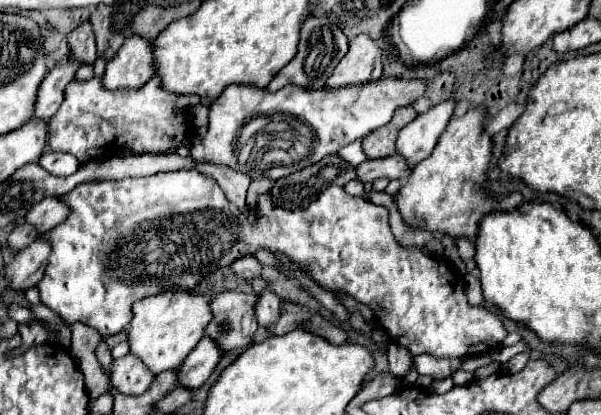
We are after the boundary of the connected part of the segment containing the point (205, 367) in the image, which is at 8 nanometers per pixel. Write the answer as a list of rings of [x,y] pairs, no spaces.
[[[204,336],[198,342],[198,346],[192,350],[192,354],[188,354],[186,362],[180,366],[180,372],[178,372],[180,384],[190,390],[200,388],[210,378],[212,370],[216,368],[222,356],[224,356],[224,350],[220,350],[212,338]]]

